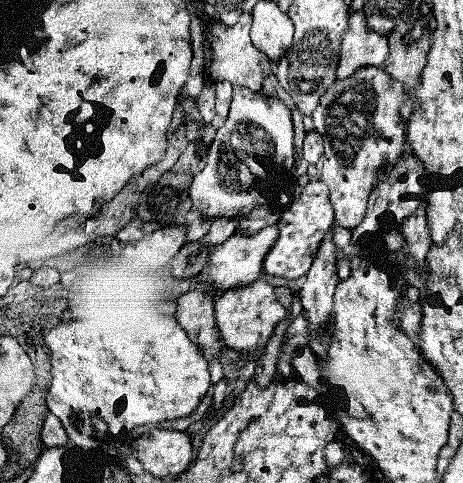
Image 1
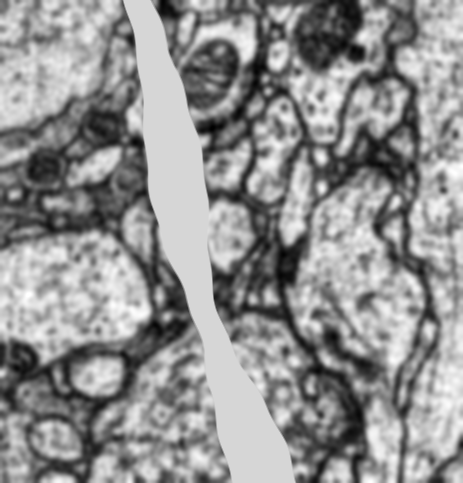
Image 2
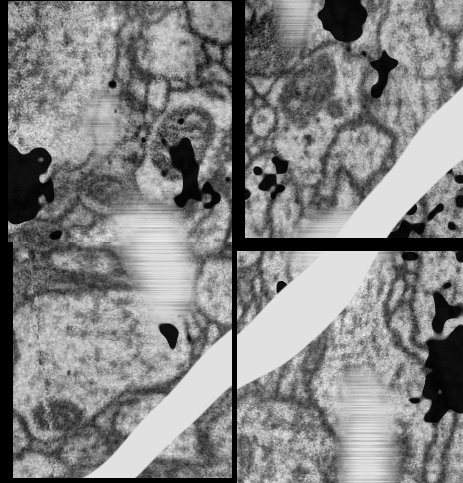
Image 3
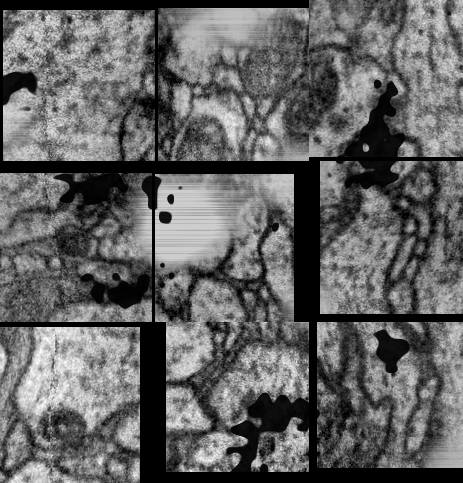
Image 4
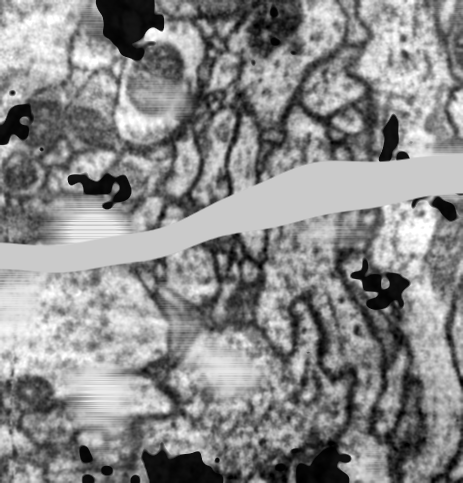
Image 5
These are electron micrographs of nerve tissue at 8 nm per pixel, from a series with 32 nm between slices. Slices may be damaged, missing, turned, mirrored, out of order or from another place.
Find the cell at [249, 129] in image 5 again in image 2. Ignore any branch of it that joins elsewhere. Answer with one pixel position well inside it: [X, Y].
[295, 207]

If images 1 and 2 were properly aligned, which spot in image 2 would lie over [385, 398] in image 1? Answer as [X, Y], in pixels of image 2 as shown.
[351, 311]

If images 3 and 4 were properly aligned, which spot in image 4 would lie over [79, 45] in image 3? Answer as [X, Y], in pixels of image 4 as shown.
[104, 57]

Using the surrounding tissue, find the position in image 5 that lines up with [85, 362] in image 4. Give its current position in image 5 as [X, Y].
[48, 333]

